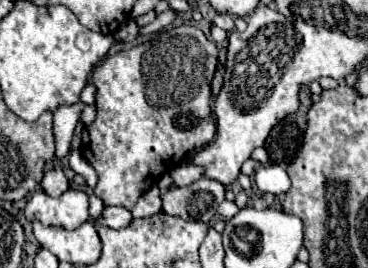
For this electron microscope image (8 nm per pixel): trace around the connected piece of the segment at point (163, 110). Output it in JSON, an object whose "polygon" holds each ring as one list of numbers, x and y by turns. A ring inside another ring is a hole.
{"polygon":[[178,26,156,34,152,40,130,50,108,56,94,68,90,82,96,86,96,120,84,128,80,150,98,174,94,194,104,202,104,206,124,206,126,210,132,210,136,200,154,186,162,174,176,168,194,150,214,138,216,126,210,114,210,82,218,64,216,56,216,44,212,44,202,30,194,26],[178,114,192,116,196,122,190,128,178,128]]}

